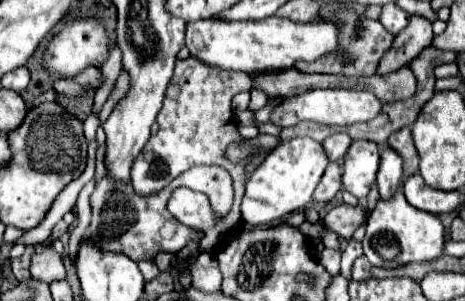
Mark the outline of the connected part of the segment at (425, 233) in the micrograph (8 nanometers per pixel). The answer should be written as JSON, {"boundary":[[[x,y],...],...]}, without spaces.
{"boundary":[[[401,183],[391,199],[379,197],[375,209],[371,211],[371,217],[367,221],[367,233],[363,239],[363,251],[373,265],[393,269],[411,261],[431,261],[439,257],[443,253],[443,243],[445,243],[445,233],[439,217],[413,209],[405,201],[403,183]]]}

